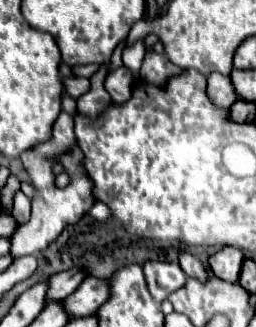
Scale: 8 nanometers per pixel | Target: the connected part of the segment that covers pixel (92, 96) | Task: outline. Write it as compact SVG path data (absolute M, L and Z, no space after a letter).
M109 62L103 64L103 66L99 66L99 70L91 76L91 90L77 100L77 110L83 112L83 114L87 114L87 116L91 116L91 118L97 112L105 110L107 104L111 102L111 96L103 88L103 80L107 76L107 68L109 68Z

